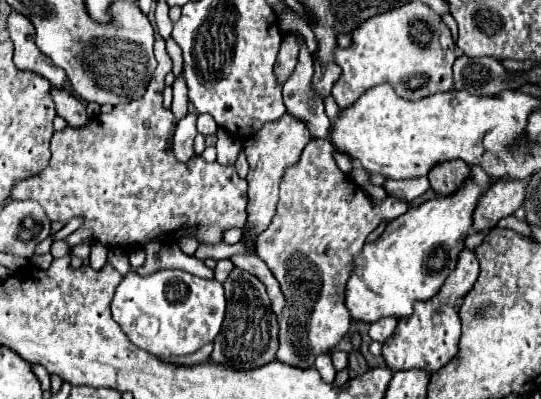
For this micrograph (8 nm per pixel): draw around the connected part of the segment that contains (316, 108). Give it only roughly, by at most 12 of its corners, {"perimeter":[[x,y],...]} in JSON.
{"perimeter":[[301,42],[297,68],[283,84],[287,114],[311,138],[331,122],[311,86],[313,58]]}

